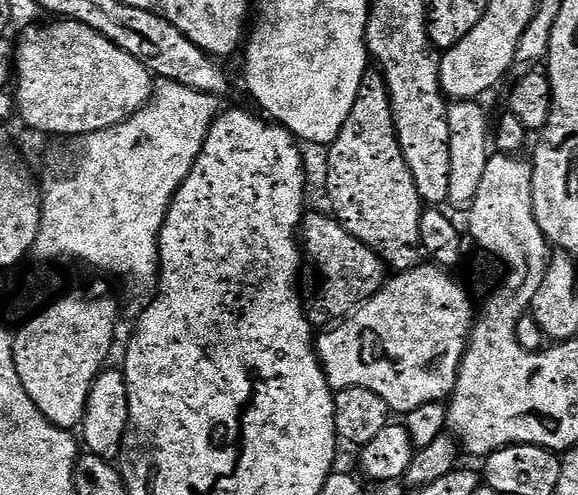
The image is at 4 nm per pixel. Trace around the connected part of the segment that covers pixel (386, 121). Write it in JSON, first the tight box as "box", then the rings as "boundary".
{"box":[327,69,425,272],"boundary":[[[368,69],[361,80],[361,88],[357,88],[357,100],[353,100],[353,112],[349,112],[349,120],[345,120],[337,140],[330,142],[327,152],[327,198],[331,201],[330,213],[338,218],[339,223],[350,234],[357,236],[357,240],[374,250],[390,269],[392,266],[392,271],[402,272],[420,265],[419,237],[425,206],[417,192],[417,184],[413,184],[409,164],[405,164],[405,156],[401,152],[401,144],[395,131],[391,97],[378,69]]]}

